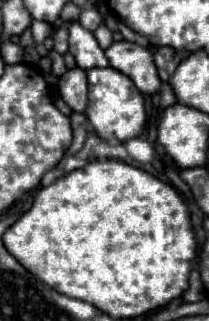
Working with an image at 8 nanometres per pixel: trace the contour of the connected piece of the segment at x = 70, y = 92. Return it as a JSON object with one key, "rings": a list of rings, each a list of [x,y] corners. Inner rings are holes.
{"rings":[[[71,68],[59,78],[61,98],[73,112],[83,112],[87,106],[87,74],[83,68]]]}

